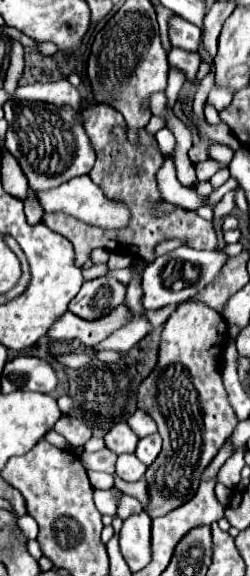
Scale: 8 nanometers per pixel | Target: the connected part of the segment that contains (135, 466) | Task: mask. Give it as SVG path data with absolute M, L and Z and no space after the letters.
M119 455L117 459L117 477L123 481L139 481L145 475L145 465L135 455Z

